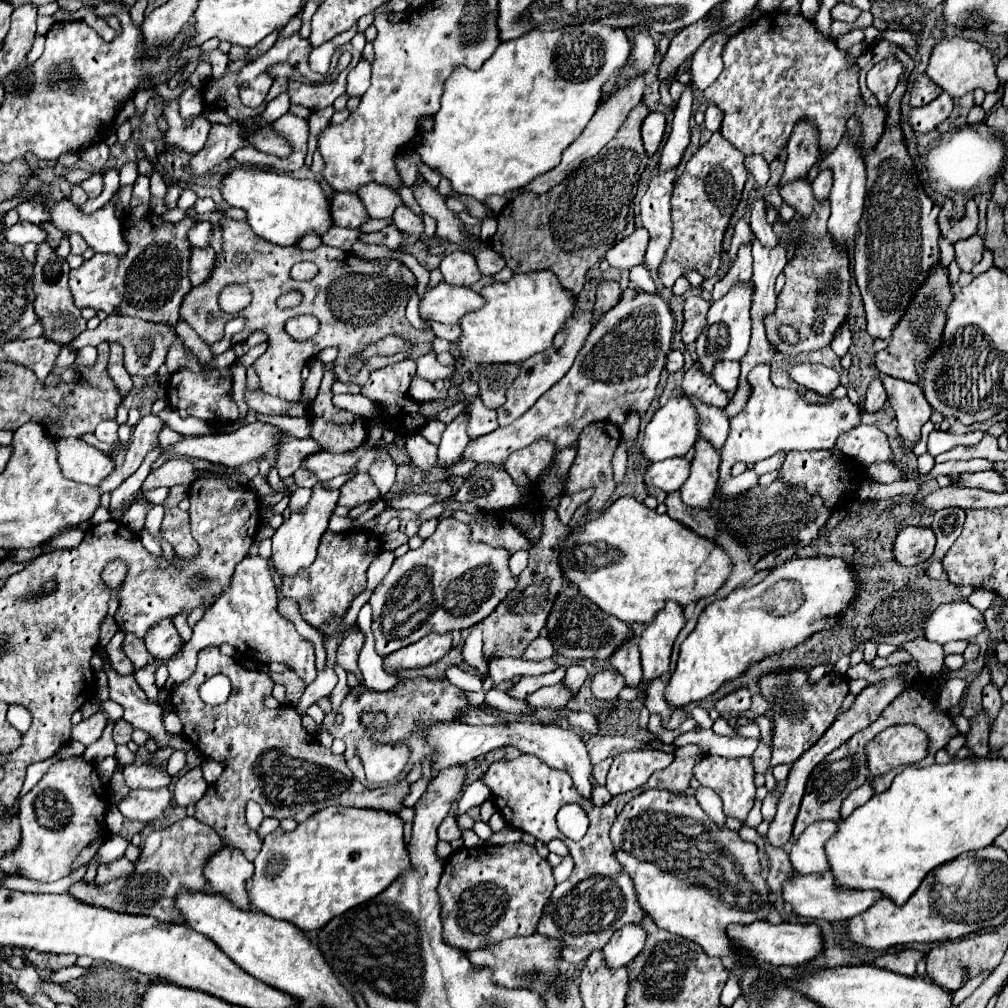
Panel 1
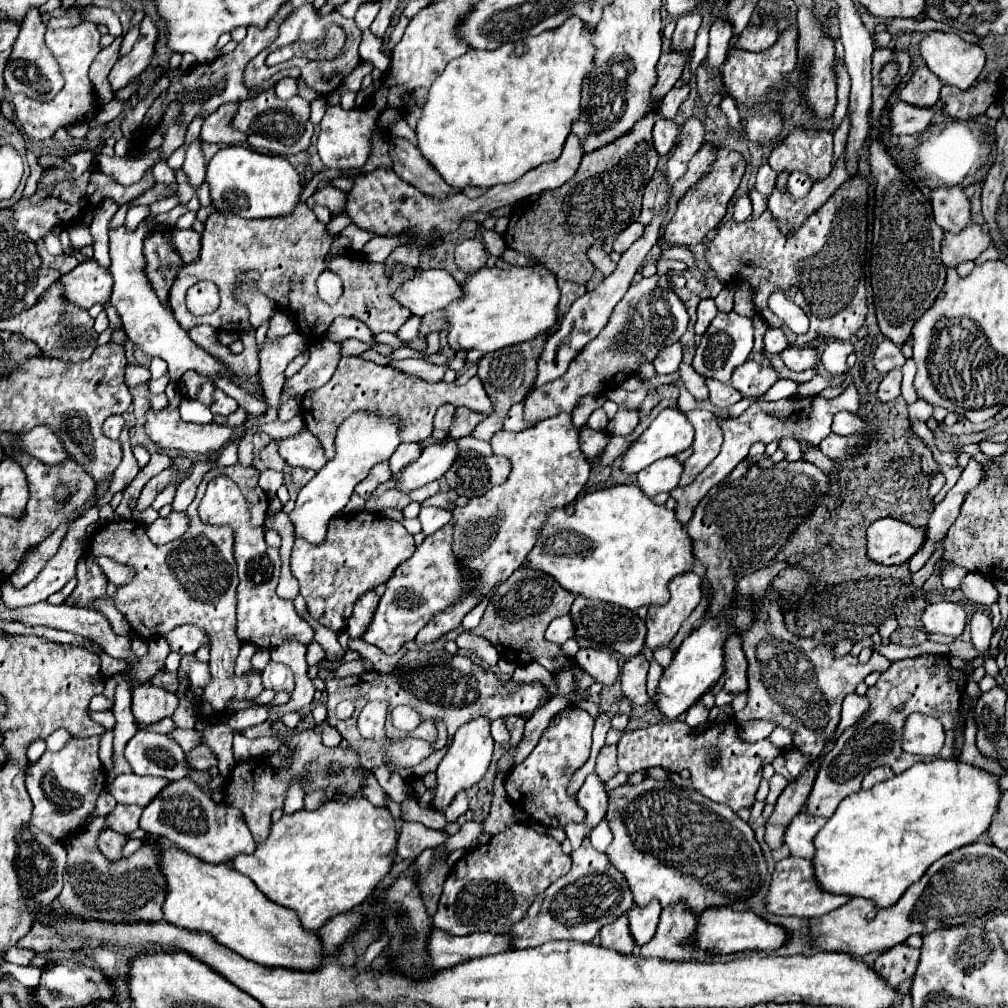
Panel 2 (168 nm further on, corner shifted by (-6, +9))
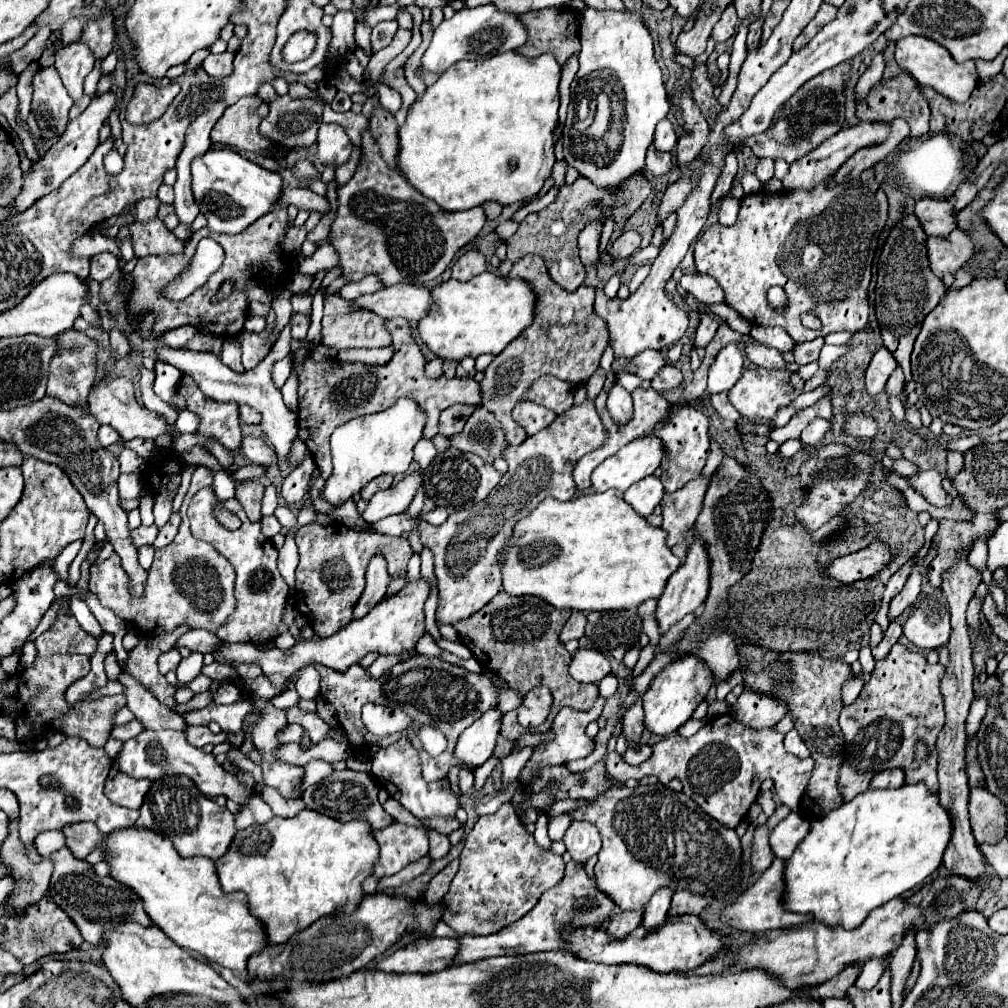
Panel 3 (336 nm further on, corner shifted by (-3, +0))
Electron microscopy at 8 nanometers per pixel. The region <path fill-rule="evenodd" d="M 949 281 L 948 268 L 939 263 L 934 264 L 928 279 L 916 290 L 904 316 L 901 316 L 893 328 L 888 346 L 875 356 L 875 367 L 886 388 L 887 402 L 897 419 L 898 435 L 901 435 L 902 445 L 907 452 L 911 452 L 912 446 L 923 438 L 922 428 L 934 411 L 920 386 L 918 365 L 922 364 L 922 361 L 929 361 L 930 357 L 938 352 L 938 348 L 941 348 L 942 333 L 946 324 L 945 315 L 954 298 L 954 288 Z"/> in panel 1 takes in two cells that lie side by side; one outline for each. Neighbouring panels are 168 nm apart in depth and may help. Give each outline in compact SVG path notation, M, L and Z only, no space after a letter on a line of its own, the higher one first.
M934 264L928 279L916 290L911 303L905 309L896 327L893 328L888 346L875 356L875 367L882 376L890 376L920 385L918 365L929 361L941 348L942 333L946 324L946 313L954 298L954 288L949 282L949 270L941 264Z
M880 375L880 379L886 388L887 402L897 419L902 445L907 452L911 452L912 446L923 438L922 428L930 420L934 408L925 398L920 385L890 376Z

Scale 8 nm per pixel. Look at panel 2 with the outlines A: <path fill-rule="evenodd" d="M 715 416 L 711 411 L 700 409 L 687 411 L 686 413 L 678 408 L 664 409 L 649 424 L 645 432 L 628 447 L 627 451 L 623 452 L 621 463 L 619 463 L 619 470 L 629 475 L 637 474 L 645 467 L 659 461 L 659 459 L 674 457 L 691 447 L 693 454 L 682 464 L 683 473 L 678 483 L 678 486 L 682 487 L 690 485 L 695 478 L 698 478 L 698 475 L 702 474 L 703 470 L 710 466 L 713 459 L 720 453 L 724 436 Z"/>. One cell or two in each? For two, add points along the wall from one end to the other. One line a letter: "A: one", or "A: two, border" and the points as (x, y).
A: two, border (686, 413), (685, 416), (693, 430), (691, 446)

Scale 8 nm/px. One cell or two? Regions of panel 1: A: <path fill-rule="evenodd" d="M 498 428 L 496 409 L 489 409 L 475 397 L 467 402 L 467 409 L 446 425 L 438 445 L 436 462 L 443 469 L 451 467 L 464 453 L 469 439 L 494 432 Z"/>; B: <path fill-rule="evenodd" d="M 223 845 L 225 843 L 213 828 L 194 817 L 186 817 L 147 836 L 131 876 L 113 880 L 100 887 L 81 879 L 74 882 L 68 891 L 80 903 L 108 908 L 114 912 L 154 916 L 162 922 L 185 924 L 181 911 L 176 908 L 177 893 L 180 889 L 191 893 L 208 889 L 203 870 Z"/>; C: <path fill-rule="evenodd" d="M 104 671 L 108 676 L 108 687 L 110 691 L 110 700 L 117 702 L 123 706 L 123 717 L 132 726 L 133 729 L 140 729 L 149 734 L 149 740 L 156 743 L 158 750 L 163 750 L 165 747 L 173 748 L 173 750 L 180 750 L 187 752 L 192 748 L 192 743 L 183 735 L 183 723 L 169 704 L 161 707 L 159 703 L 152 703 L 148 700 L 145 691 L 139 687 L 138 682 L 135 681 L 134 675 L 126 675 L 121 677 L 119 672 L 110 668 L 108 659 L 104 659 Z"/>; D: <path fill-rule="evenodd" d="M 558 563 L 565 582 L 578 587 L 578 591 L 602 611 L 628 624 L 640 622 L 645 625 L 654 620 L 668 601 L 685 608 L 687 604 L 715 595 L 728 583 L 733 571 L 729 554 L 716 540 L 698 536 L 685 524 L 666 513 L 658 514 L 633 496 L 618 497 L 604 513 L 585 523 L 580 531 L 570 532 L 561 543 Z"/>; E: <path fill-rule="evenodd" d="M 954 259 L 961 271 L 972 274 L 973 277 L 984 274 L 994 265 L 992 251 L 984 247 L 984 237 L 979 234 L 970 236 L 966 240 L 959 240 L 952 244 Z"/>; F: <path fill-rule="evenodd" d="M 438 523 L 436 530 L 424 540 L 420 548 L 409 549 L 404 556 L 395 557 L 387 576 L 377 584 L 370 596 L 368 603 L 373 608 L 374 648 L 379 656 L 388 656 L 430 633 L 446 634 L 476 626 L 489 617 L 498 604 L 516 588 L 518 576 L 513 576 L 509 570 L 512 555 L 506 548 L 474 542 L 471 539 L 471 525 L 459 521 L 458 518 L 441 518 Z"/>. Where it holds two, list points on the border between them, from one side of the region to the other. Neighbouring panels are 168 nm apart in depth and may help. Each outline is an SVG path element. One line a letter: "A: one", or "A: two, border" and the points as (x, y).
A: two, border (467, 409), (466, 433), (470, 438)
B: one
C: two, border (164, 707), (161, 713), (161, 723), (164, 728), (172, 734), (182, 734)
D: one
E: two, border (984, 247), (981, 259), (970, 270), (970, 273)
F: one

